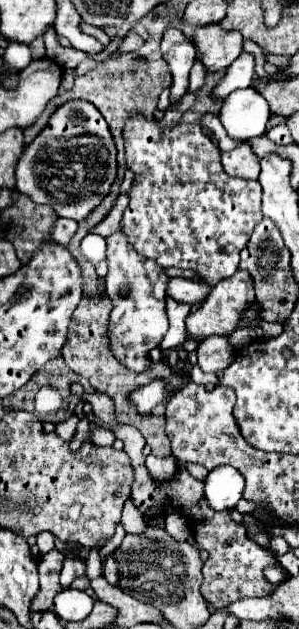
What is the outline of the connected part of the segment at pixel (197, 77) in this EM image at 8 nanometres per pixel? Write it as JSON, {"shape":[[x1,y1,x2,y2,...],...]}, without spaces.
{"shape":[[195,61,193,69,191,69,191,83,189,83,189,93,197,93,203,85,205,85,205,69,199,61]]}

